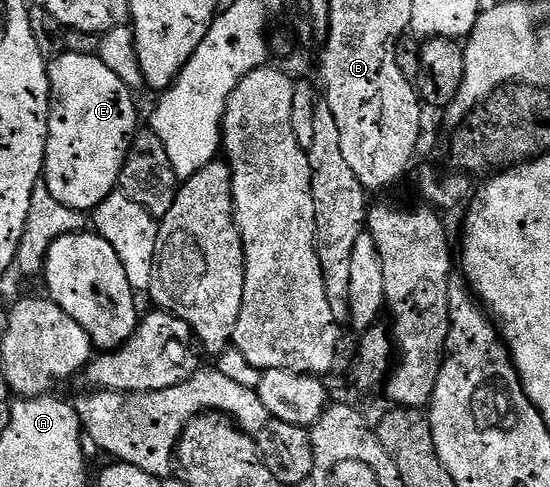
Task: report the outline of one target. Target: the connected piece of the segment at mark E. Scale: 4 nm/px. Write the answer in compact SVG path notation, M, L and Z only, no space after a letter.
M71 53L53 58L48 65L50 71L50 122L46 140L46 164L44 184L52 191L64 207L93 211L104 198L118 189L118 177L126 162L130 142L134 140L138 125L138 109L134 106L135 94L97 55Z

